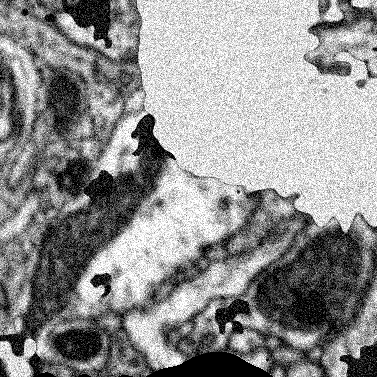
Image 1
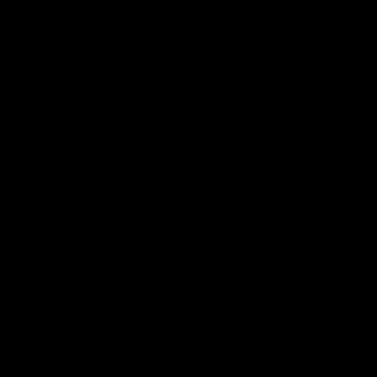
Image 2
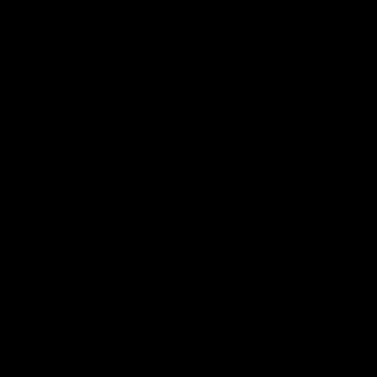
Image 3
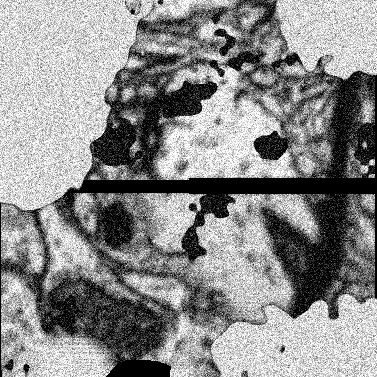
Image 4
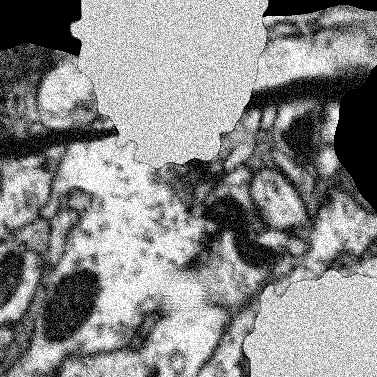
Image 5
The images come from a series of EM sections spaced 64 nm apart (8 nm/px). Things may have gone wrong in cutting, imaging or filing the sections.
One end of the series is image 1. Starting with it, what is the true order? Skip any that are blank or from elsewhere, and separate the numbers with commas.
1, 4, 5

